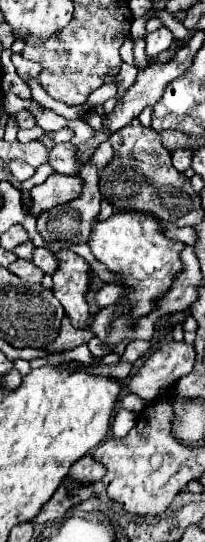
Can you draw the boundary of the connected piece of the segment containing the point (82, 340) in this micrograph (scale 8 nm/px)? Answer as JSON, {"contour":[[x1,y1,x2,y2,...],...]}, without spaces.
{"contour":[[65,316,61,322,61,332,57,336,57,340,47,348,47,350,73,350,81,344,89,344,89,340,93,338,93,332,87,330,77,330,71,326,71,318]]}

